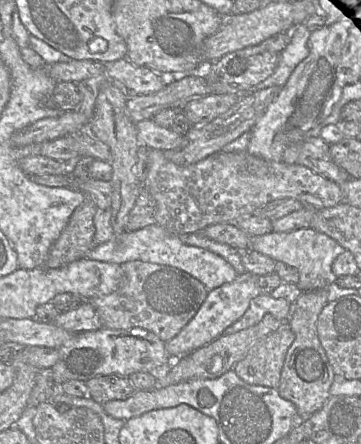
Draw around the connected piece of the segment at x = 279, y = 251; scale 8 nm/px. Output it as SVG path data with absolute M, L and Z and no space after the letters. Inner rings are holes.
M307 227L289 232L271 231L251 237L250 250L267 255L275 261L284 262L298 271L298 285L303 291L327 288L329 284L336 281L337 277L332 271L332 264L334 259L345 249L328 235Z

